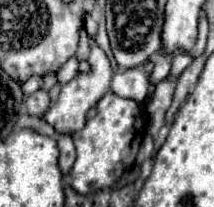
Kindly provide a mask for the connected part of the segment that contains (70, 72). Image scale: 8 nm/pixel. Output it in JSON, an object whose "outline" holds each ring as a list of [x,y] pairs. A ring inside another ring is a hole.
{"outline":[[[71,56],[71,58],[61,66],[61,70],[59,70],[59,76],[57,76],[59,82],[65,84],[65,82],[69,82],[71,78],[75,78],[77,72],[79,72],[77,68],[79,68],[79,60],[77,60],[75,56]]]}

